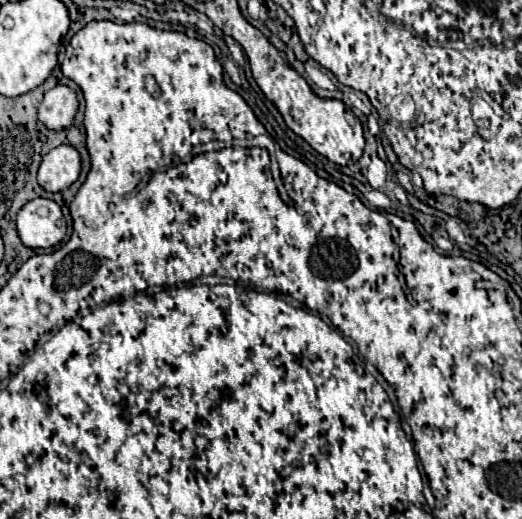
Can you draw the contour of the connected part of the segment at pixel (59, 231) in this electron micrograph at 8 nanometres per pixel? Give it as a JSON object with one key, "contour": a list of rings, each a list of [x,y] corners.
{"contour":[[[30,200],[16,218],[18,236],[28,248],[58,246],[66,234],[66,220],[54,200]]]}

